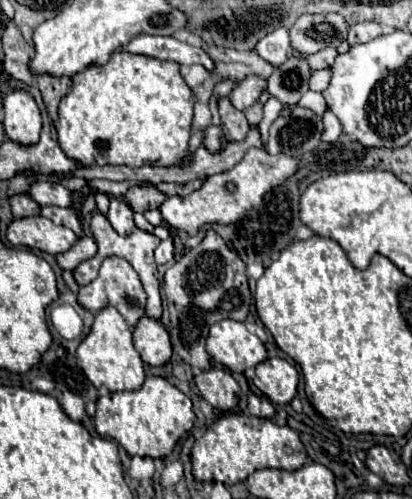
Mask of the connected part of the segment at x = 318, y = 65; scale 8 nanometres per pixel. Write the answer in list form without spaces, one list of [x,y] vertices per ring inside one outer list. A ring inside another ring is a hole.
[[[329,47],[329,49],[317,51],[317,53],[313,53],[313,55],[301,55],[301,57],[307,59],[307,63],[309,63],[309,67],[311,67],[313,71],[317,71],[317,69],[325,69],[325,67],[329,67],[329,65],[335,61],[337,51],[335,51],[333,47]]]

